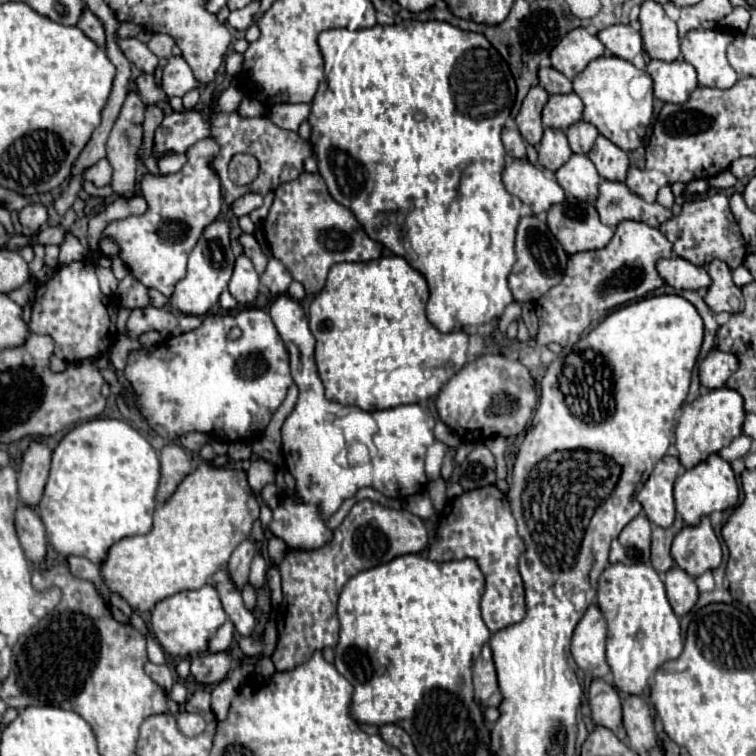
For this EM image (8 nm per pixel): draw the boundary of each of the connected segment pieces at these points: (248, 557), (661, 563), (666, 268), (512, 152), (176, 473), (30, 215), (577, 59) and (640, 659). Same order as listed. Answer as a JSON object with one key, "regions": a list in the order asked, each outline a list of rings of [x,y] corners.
{"regions":[[[[244,539],[232,553],[230,561],[228,561],[228,571],[234,579],[234,583],[242,589],[244,583],[248,583],[248,571],[250,571],[250,563],[254,559],[256,547],[252,539]]],[[[654,527],[652,529],[652,555],[650,555],[650,561],[652,561],[652,567],[658,573],[664,573],[674,565],[674,561],[670,557],[670,543],[672,543],[674,535],[676,535],[674,527],[670,527],[670,529]]],[[[682,257],[660,259],[656,263],[660,277],[674,289],[706,289],[712,279],[704,267],[698,267]]],[[[504,129],[502,131],[502,143],[504,143],[504,149],[510,157],[514,157],[514,159],[526,157],[526,143],[516,129]]],[[[164,445],[160,451],[160,485],[158,485],[158,493],[156,493],[156,501],[164,503],[178,487],[178,483],[192,471],[190,467],[190,459],[186,455],[186,451],[176,445]]],[[[30,203],[20,211],[20,223],[26,231],[38,231],[48,223],[48,211],[42,203]]],[[[578,27],[570,31],[550,53],[552,67],[566,75],[568,79],[576,77],[592,59],[602,57],[606,47],[598,41],[596,35],[590,35],[586,29]]],[[[610,565],[598,581],[598,607],[608,623],[606,661],[614,675],[614,687],[640,695],[656,669],[682,653],[680,623],[674,615],[660,575],[648,565]]]]}

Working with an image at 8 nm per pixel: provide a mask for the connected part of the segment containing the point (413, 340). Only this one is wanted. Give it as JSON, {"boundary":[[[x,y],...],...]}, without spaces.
{"boundary":[[[396,255],[366,263],[338,263],[330,269],[328,283],[312,301],[308,313],[310,331],[316,339],[316,367],[328,401],[378,411],[426,401],[442,389],[452,373],[466,363],[468,335],[462,331],[438,333],[426,319],[426,299],[426,279]]]}

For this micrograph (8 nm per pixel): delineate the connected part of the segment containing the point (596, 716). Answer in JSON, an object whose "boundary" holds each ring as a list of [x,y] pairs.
{"boundary":[[[600,679],[592,681],[588,691],[588,703],[592,709],[592,721],[600,727],[610,729],[620,741],[626,741],[626,731],[622,727],[622,709],[616,689]]]}

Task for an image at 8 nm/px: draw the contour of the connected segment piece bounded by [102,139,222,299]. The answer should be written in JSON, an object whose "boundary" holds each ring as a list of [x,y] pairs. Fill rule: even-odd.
{"boundary":[[[202,139],[198,143],[194,143],[188,151],[186,151],[186,165],[172,175],[154,175],[150,171],[146,171],[140,179],[140,193],[148,203],[148,209],[144,215],[130,215],[126,219],[120,221],[112,221],[106,225],[106,229],[102,231],[104,239],[112,239],[118,245],[118,257],[124,261],[124,265],[128,267],[128,271],[146,287],[154,287],[158,289],[166,299],[170,299],[174,285],[186,275],[186,261],[190,251],[194,249],[194,243],[198,241],[198,237],[202,235],[204,227],[210,225],[222,207],[222,183],[220,177],[214,169],[214,159],[220,153],[220,147],[214,139]]]}

